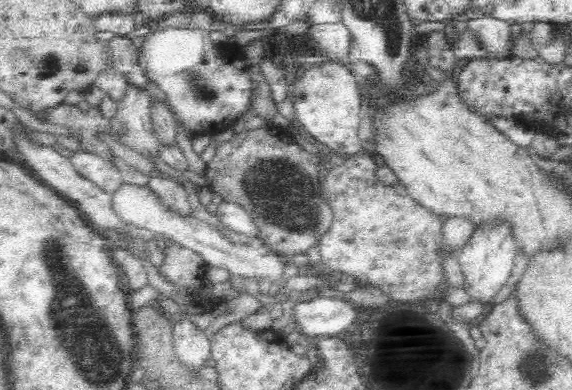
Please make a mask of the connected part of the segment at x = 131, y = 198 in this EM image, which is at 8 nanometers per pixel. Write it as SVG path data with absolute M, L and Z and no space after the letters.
M123 183L116 192L110 195L110 198L113 213L123 223L134 224L136 228L146 228L159 237L168 237L175 242L181 242L183 246L197 250L209 267L222 267L230 274L236 274L242 278L249 277L259 280L261 277L270 277L272 282L279 279L283 273L287 260L282 259L265 244L260 243L255 247L233 245L202 220L193 216L184 217L172 211L147 186L141 187L136 184Z

